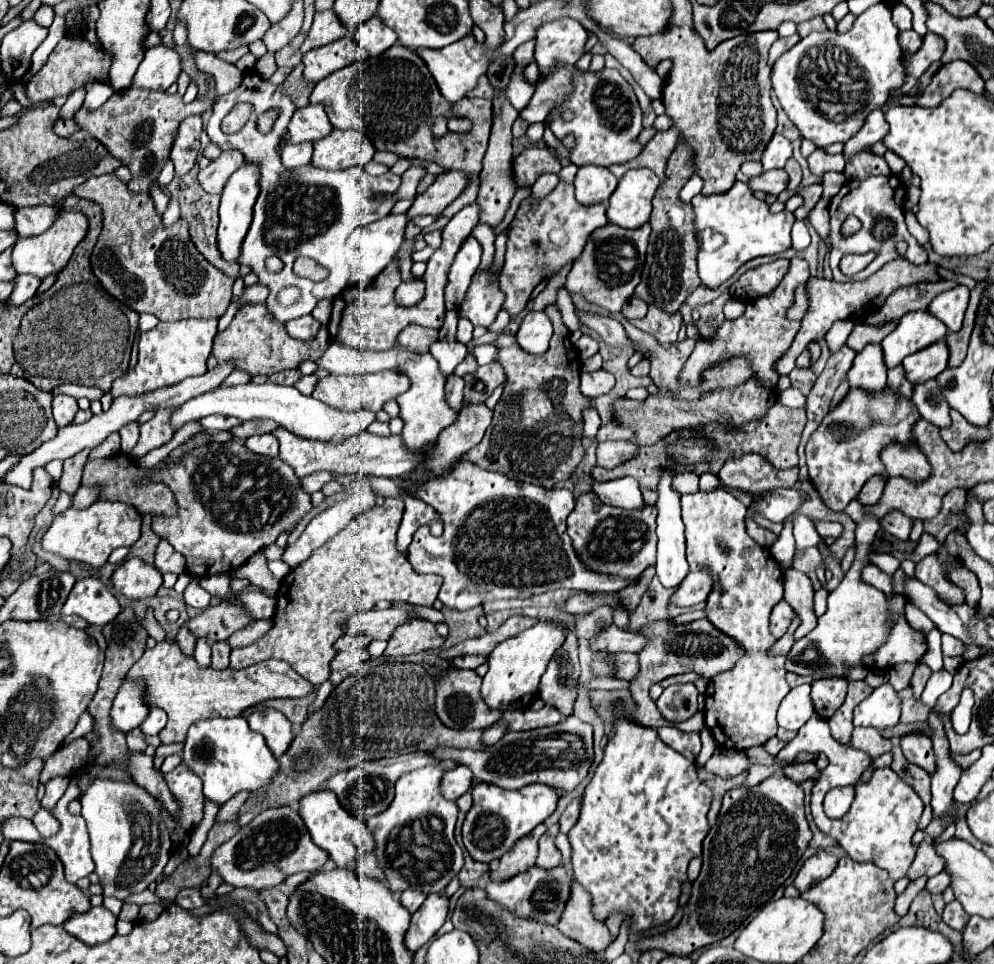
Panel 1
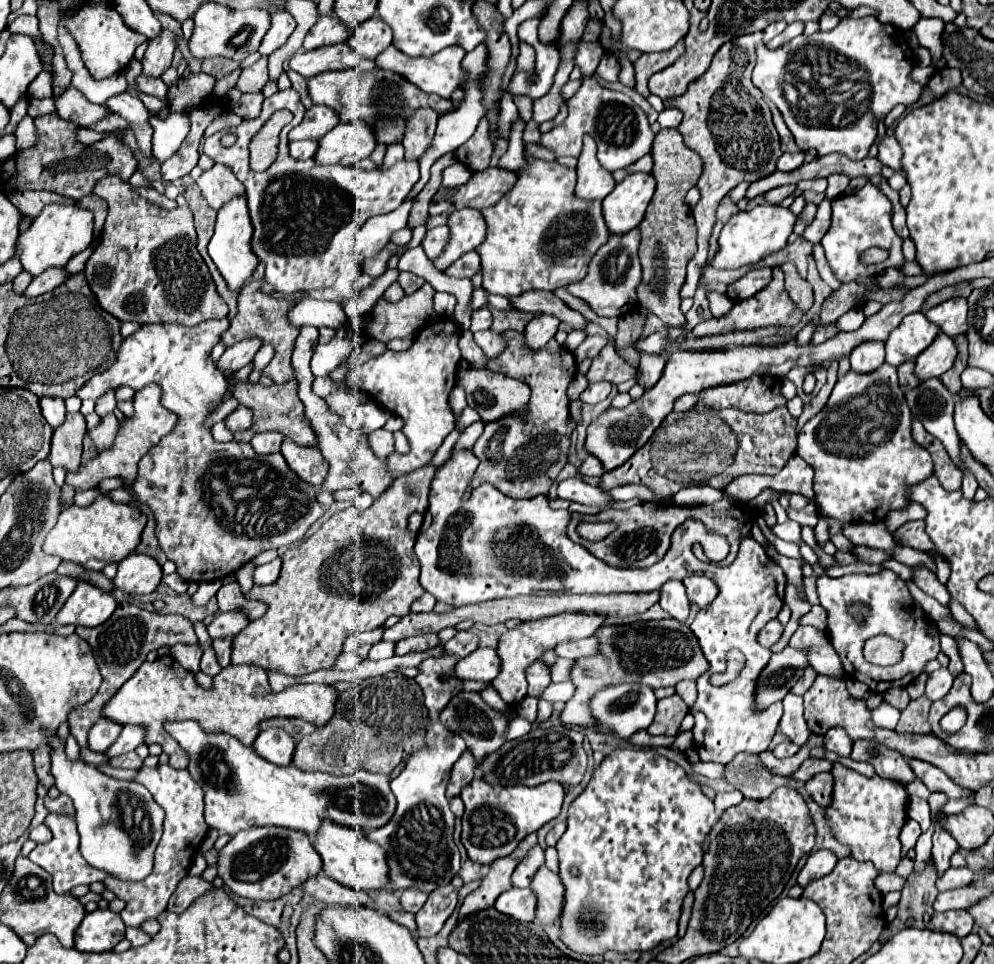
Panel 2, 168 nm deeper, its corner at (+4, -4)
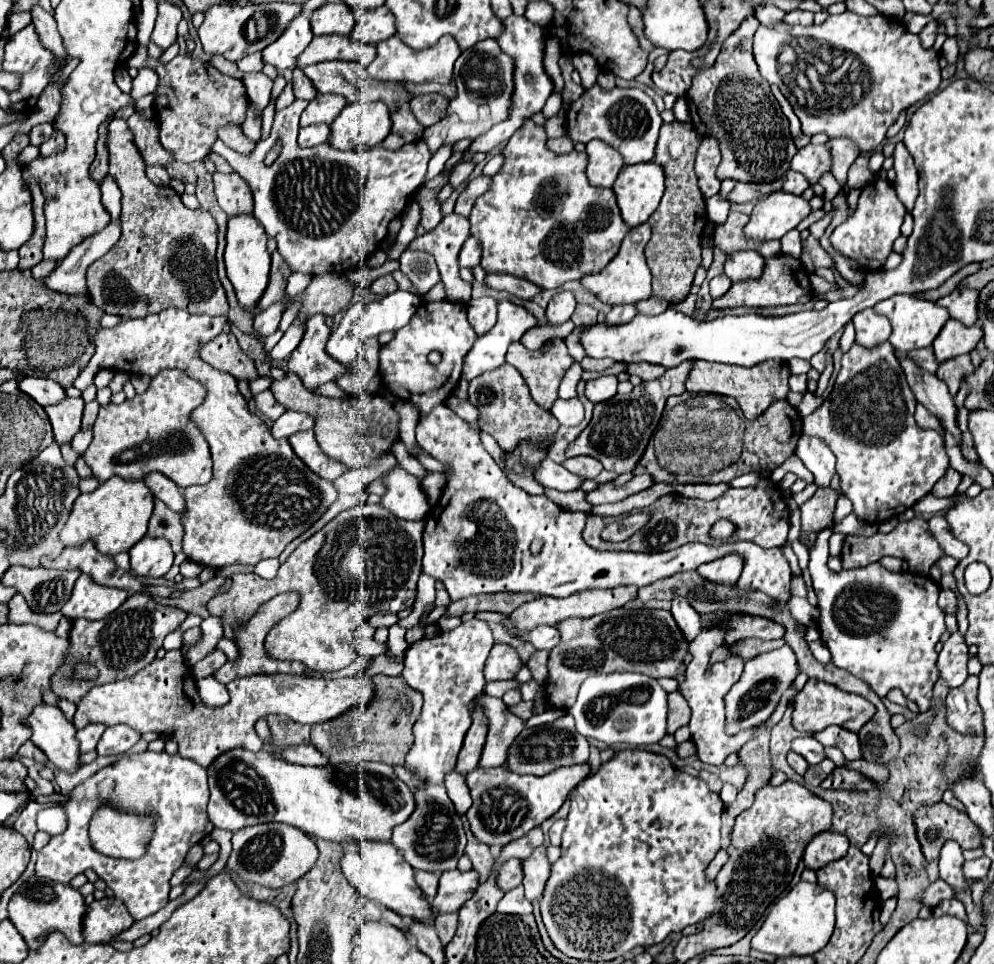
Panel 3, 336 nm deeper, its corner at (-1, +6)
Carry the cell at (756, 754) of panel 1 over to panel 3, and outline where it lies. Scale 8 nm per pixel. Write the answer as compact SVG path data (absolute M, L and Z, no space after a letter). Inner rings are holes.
M789 752L789 756L787 756L787 760L789 760L789 766L797 772L797 774L805 774L807 772L807 768L809 768L809 764L807 764L807 760L803 758L803 756L799 756L799 754L795 754L795 752Z

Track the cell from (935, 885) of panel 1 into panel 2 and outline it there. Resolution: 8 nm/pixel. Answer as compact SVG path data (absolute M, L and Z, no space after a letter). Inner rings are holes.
M948 868L936 880L936 888L938 888L938 892L946 892L946 890L968 886L972 880L974 880L974 872L970 868Z

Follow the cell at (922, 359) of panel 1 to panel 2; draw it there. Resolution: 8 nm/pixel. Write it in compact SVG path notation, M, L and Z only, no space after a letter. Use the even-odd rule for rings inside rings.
M938 334L934 342L916 358L914 374L920 382L926 382L930 378L942 376L946 370L952 368L956 360L956 344L950 336Z

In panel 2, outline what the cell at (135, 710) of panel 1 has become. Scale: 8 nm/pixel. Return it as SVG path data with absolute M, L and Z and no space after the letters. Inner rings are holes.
M100 718L100 720L92 726L92 730L88 732L88 746L90 746L92 750L96 750L96 752L108 750L108 748L114 744L114 740L120 736L122 728L124 728L122 724L112 722L110 718Z

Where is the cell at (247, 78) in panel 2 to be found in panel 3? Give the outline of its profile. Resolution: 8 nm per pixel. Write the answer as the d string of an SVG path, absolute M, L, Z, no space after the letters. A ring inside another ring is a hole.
M251 72L251 74L245 74L243 84L247 86L247 98L255 108L255 116L261 116L265 106L269 104L273 82L263 72Z

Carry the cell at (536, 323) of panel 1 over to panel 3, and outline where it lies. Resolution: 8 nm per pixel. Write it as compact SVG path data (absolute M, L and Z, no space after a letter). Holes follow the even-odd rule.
M559 292L551 298L549 306L547 306L547 318L549 324L563 324L565 320L571 318L571 314L575 312L577 300L573 296L573 292Z

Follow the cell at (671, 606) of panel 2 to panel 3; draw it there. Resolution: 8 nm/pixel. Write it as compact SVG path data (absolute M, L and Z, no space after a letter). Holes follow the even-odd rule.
M675 598L673 600L673 608L671 608L671 614L679 626L679 630L683 632L683 638L691 644L697 634L701 632L701 620L699 620L699 614L691 608L691 604L687 604L687 600L683 598Z

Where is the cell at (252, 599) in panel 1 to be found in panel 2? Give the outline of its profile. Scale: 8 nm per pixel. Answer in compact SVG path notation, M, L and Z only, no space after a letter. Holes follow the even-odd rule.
M236 608L232 612L220 612L212 624L208 624L210 638L234 638L240 630L244 630L250 624L250 618L242 608Z

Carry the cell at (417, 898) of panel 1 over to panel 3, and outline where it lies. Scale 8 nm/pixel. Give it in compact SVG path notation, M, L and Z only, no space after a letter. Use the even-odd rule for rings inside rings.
M415 872L415 882L419 884L419 888L423 890L423 894L433 900L437 894L437 886L439 886L439 874L435 872Z

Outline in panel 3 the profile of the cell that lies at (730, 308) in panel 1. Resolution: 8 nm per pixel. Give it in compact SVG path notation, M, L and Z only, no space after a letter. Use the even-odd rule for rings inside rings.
M721 274L721 276L713 278L709 286L711 286L711 296L713 298L719 298L719 296L723 296L731 288L731 280L725 274Z

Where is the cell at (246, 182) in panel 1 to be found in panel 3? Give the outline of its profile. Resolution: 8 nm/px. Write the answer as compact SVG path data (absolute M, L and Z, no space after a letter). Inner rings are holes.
M251 214L233 216L229 220L225 264L227 264L227 276L235 288L239 306L243 310L251 312L259 304L259 300L261 300L261 296L269 284L269 264L271 264L271 258L267 252L267 234L265 234L263 226Z

